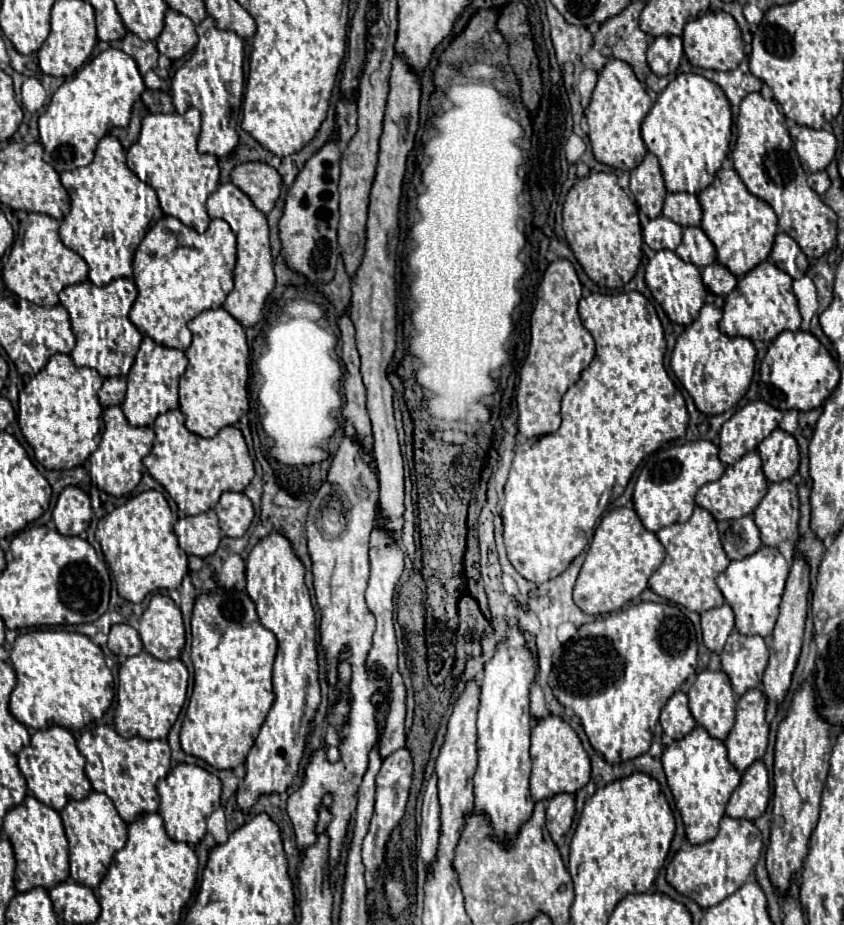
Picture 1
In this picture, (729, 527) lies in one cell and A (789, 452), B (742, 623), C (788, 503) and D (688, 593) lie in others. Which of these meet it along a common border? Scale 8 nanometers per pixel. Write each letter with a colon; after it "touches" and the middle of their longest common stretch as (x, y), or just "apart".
A: apart
B: touches (747, 556)
C: touches (758, 530)
D: touches (721, 542)

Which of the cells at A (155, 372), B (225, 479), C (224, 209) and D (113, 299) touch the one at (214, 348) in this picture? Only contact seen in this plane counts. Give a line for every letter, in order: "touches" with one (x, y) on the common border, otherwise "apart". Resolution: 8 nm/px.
A: touches (181, 376)
B: touches (198, 434)
C: touches (233, 317)
D: apart

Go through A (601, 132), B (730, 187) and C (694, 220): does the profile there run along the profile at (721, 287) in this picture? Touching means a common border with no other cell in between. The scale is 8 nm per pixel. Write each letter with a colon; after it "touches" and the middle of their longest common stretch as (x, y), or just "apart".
A: apart
B: touches (727, 269)
C: apart

